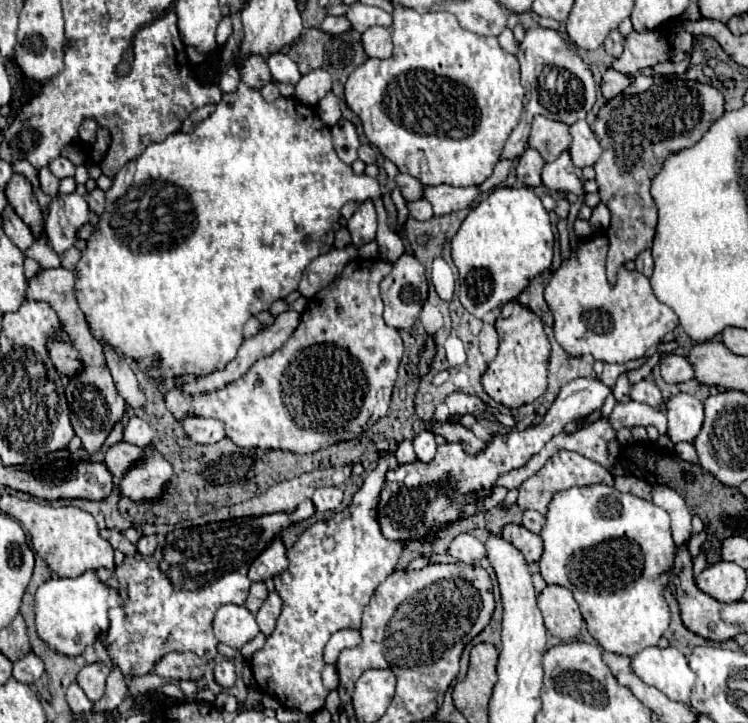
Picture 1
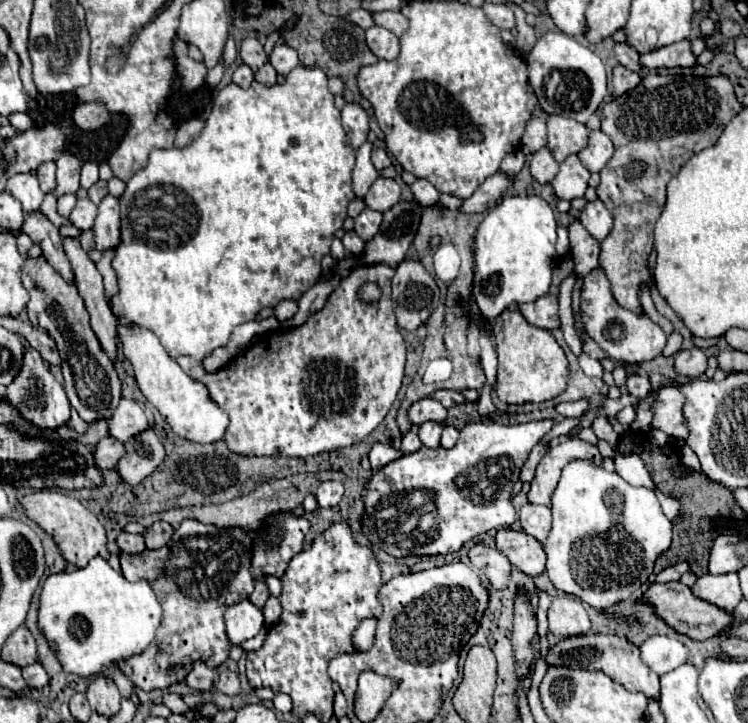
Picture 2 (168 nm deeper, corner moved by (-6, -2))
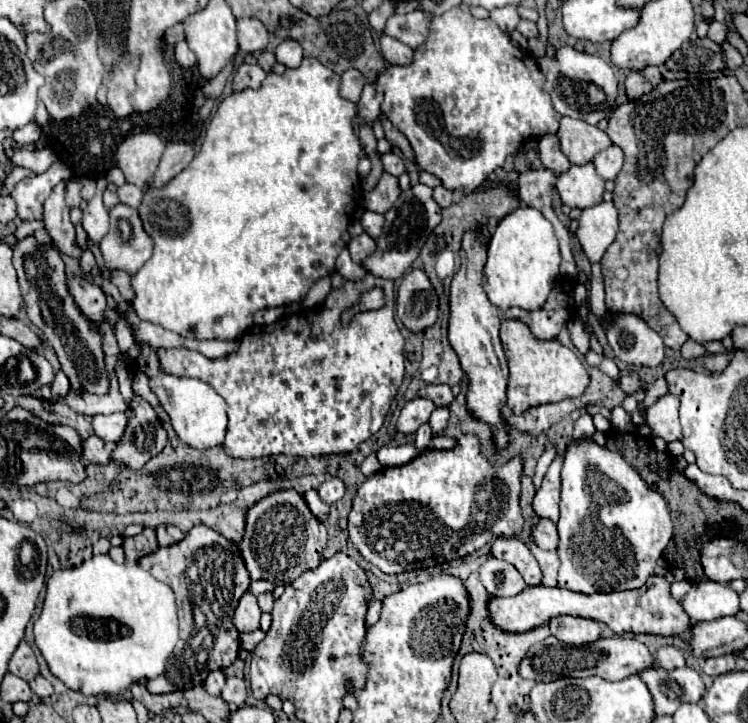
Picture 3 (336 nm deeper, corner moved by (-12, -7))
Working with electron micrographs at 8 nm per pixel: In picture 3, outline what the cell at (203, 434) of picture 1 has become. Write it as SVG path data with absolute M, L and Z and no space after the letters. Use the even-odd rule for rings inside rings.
M136 343L136 347L140 349L140 355L136 359L138 361L136 371L144 373L148 377L150 389L158 397L162 409L168 413L172 427L178 433L180 441L194 449L210 449L210 447L222 445L224 435L226 435L226 425L228 425L228 415L226 415L228 405L224 403L224 399L212 387L208 387L208 383L204 383L200 379L176 377L176 375L164 373L160 369L160 359L158 359L156 347L146 345L146 343Z

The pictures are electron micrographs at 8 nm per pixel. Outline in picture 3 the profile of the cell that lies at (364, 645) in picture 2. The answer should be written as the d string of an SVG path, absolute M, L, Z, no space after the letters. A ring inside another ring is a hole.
M375 600L370 602L367 615L366 615L366 628L369 628L376 624L376 622L379 619L380 613L382 610L382 601L381 600Z

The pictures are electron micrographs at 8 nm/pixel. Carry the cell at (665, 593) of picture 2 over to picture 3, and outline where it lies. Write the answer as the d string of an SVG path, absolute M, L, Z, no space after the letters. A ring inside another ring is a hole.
M652 575L644 589L636 591L614 591L608 595L580 595L568 589L550 589L544 585L526 587L514 597L492 597L488 605L492 611L492 621L506 631L528 631L550 621L556 615L578 615L606 623L614 633L656 633L656 635L682 635L692 629L692 619L684 611L682 603L672 597L670 583L664 577Z

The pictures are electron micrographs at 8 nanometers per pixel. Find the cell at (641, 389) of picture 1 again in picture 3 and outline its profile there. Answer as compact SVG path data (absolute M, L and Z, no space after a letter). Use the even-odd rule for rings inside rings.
M624 373L624 375L620 377L620 387L622 387L624 393L640 393L640 391L646 387L646 383L644 383L642 379L638 379L636 375Z

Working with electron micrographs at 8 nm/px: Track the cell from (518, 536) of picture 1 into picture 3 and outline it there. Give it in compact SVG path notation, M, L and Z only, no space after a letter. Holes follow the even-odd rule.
M498 537L492 545L492 555L502 561L512 563L522 573L528 585L540 585L542 571L528 543L520 541L518 537Z

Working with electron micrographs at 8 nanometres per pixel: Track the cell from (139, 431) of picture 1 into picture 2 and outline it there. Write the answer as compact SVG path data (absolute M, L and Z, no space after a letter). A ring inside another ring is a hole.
M122 398L114 414L108 418L108 434L118 442L126 442L128 438L140 434L148 426L150 424L144 410L128 398Z

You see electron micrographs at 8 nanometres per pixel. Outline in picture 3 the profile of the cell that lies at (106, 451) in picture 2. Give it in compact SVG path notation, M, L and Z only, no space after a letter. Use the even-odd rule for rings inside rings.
M90 435L90 437L84 441L84 457L86 457L90 463L100 463L100 465L110 463L114 449L116 449L116 443L102 441L102 439L96 437L96 435Z

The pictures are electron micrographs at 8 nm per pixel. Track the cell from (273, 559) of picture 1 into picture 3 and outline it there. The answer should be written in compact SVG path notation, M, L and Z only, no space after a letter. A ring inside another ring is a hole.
M278 491L260 499L260 503L256 503L252 511L248 511L246 533L240 543L240 551L244 555L252 581L266 579L276 585L288 585L302 571L312 569L320 563L324 545L326 529L310 513L304 497L296 491Z

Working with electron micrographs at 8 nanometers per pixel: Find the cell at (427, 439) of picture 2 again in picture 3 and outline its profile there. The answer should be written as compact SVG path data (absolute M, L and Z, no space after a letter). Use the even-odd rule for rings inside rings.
M438 407L438 409L432 413L432 417L430 417L428 423L430 423L434 435L438 435L438 433L444 431L444 427L446 427L446 423L448 423L448 417L450 417L448 409L442 409L442 407Z

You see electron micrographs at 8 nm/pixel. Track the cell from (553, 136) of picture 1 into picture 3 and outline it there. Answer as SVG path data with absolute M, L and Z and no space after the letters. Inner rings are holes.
M562 117L556 135L560 139L562 153L570 159L572 165L584 165L592 161L592 157L598 151L604 151L612 145L612 141L604 131L584 123L582 119Z

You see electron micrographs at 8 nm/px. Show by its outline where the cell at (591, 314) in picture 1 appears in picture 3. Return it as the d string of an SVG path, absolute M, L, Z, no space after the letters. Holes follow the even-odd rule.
M614 313L614 321L606 325L606 339L614 355L624 363L658 367L664 359L662 337L638 315Z

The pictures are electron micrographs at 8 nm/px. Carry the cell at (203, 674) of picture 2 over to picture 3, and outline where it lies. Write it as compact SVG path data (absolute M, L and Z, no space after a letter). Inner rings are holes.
M212 671L212 673L206 677L206 681L204 681L204 689L206 689L206 693L210 693L210 695L220 695L222 687L224 687L224 673L222 673L222 671Z

